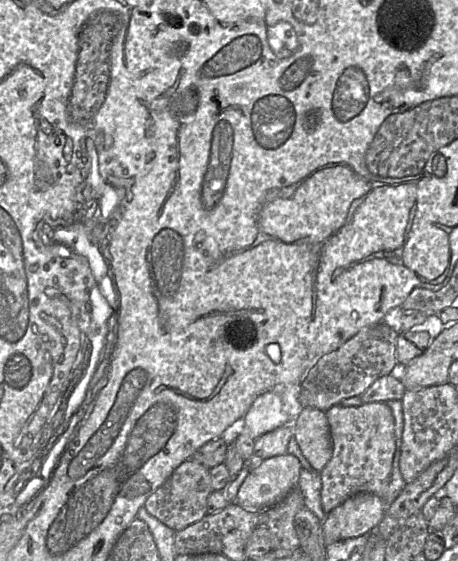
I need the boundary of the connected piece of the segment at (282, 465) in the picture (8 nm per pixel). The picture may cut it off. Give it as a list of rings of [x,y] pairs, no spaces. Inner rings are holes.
[[[288,453],[267,458],[250,471],[232,503],[246,510],[269,508],[298,487],[301,469],[299,459]]]

